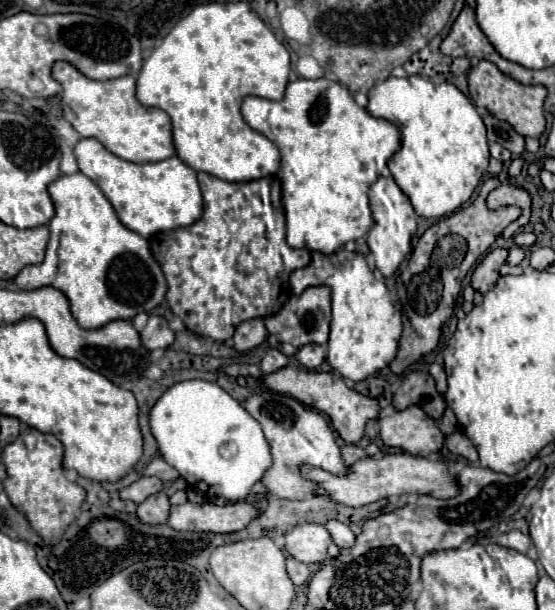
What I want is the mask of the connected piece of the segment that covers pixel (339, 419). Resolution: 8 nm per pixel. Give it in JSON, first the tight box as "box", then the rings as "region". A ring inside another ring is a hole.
{"box":[261,366,379,444],"region":[[[287,366],[275,374],[263,376],[261,382],[275,392],[291,394],[301,404],[327,414],[333,428],[337,430],[337,434],[349,444],[357,444],[365,436],[367,422],[379,418],[379,398],[369,398],[369,396],[363,396],[363,394],[347,388],[343,378],[337,376],[335,372],[317,372],[317,370],[301,370],[301,368]]]}

